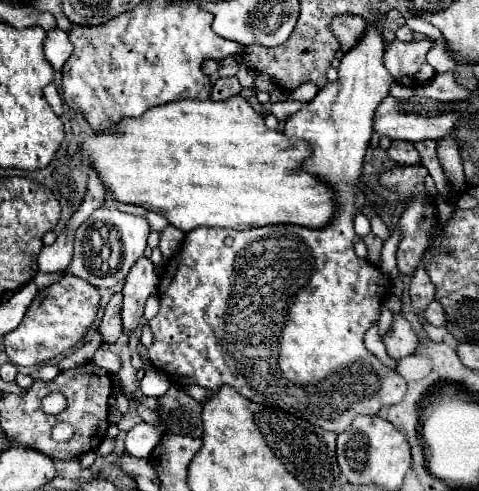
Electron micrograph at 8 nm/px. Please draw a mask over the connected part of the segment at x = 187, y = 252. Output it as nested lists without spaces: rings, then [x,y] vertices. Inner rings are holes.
[[[367,22],[367,28],[365,28],[365,34],[361,36],[361,40],[349,52],[345,52],[345,56],[341,58],[339,80],[321,88],[317,92],[317,96],[303,110],[299,110],[295,116],[291,116],[285,122],[285,136],[303,138],[303,140],[309,140],[309,144],[311,144],[311,154],[309,154],[307,160],[303,160],[303,164],[299,168],[303,168],[303,172],[309,172],[309,174],[317,176],[319,180],[325,180],[327,188],[331,188],[331,192],[335,194],[335,216],[331,218],[327,228],[303,228],[303,226],[285,226],[285,224],[283,226],[261,226],[261,228],[243,230],[243,232],[239,232],[239,230],[219,230],[219,228],[195,228],[195,230],[185,234],[181,250],[171,260],[167,260],[165,270],[161,274],[161,280],[159,280],[159,302],[161,302],[161,306],[159,306],[157,316],[151,318],[151,322],[149,322],[149,326],[153,330],[153,344],[149,346],[149,360],[155,368],[165,372],[175,386],[197,384],[197,386],[203,386],[203,388],[215,392],[219,386],[229,384],[239,394],[243,394],[245,398],[249,398],[253,402],[277,406],[277,408],[281,408],[289,414],[305,418],[311,424],[321,426],[323,430],[331,430],[335,434],[345,432],[357,416],[375,416],[383,406],[391,406],[391,404],[397,404],[397,402],[403,400],[403,394],[407,392],[405,380],[395,370],[381,364],[363,344],[363,336],[365,336],[367,328],[379,318],[381,300],[387,292],[385,286],[391,288],[391,280],[385,274],[381,274],[379,268],[369,264],[365,258],[359,258],[353,250],[355,196],[357,196],[357,190],[359,190],[363,156],[365,156],[365,150],[367,150],[369,140],[371,140],[371,118],[373,118],[373,112],[375,112],[377,104],[389,94],[389,88],[395,82],[395,78],[391,76],[391,72],[387,72],[387,68],[383,64],[383,54],[385,54],[385,40],[383,40],[383,34],[381,34],[381,26],[377,22]],[[227,236],[233,238],[231,246],[223,244],[223,240]]]

